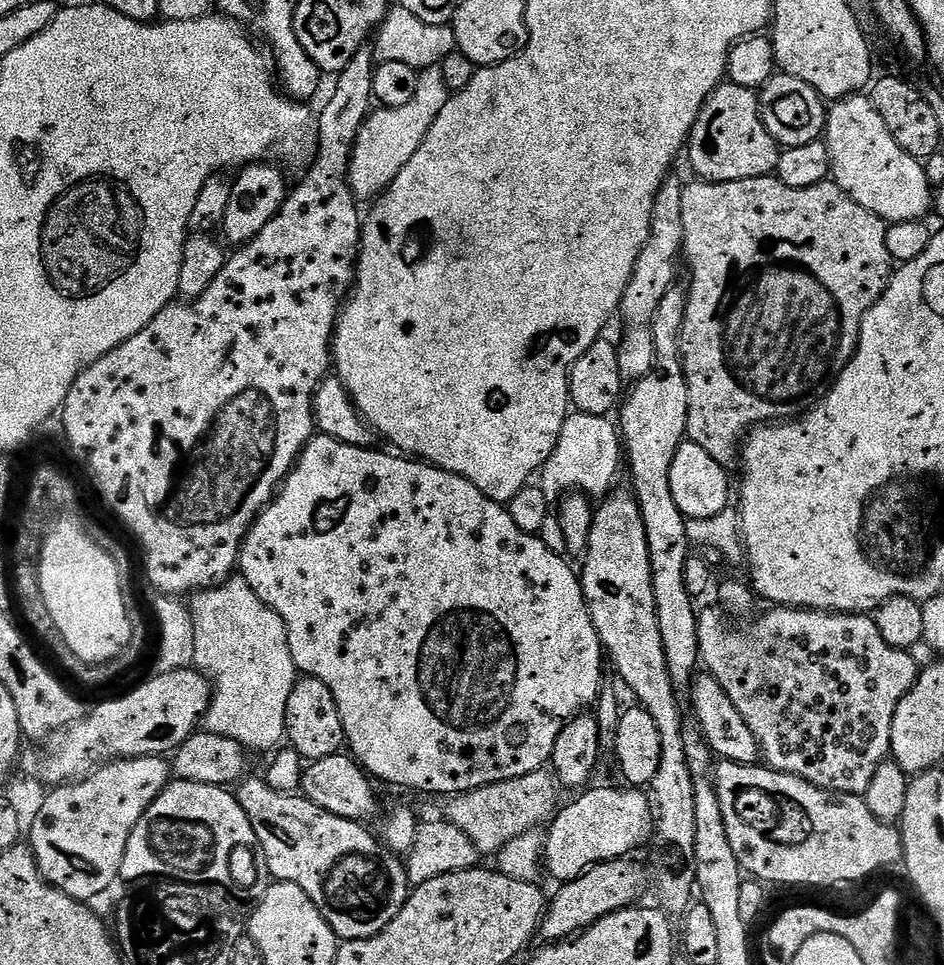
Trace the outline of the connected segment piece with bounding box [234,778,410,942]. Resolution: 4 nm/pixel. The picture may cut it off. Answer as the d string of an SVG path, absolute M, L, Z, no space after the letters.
M264 778L245 779L235 789L234 795L242 810L246 810L250 826L254 826L254 834L266 858L269 877L281 884L302 886L310 902L318 906L322 918L326 918L330 930L334 930L337 941L365 940L376 936L386 930L394 918L398 918L410 891L405 861L385 847L377 837L376 841L364 829L367 827L361 821L338 818L338 814L330 814L322 810L322 806L314 806L314 802L302 794L274 790Z

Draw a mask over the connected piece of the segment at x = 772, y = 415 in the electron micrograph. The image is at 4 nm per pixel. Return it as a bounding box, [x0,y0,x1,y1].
[678,175,894,466]

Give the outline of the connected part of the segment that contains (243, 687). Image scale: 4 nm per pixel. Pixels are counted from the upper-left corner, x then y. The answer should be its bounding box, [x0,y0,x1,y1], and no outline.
[190,578,298,753]

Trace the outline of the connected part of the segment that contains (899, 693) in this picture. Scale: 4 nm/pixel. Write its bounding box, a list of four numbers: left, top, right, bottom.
[696,606,918,796]

